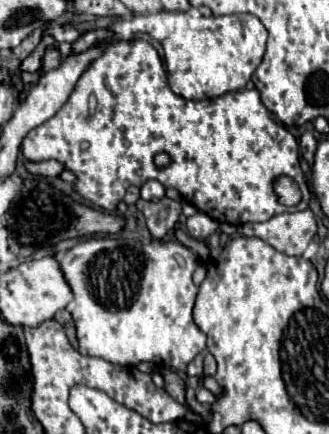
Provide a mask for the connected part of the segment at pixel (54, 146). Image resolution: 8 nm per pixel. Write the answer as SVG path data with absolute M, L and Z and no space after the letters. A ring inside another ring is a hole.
M105 27L85 31L76 43L72 43L72 53L76 55L83 48L91 47L91 42L106 42L107 45L102 55L94 59L90 67L80 75L70 99L62 105L62 109L44 125L32 129L26 135L22 141L22 155L28 161L62 161L66 169L76 175L76 191L104 211L116 211L116 205L122 201L126 189L130 185L144 185L148 179L160 181L166 189L172 187L180 191L186 203L194 205L198 211L206 213L218 223L242 225L250 221L268 221L274 215L302 211L309 207L311 191L300 167L298 140L264 107L256 89L224 93L222 97L210 101L186 101L184 97L172 93L168 87L162 59L148 41L112 41L111 31ZM90 93L96 97L96 109L92 115L88 107ZM156 153L168 153L170 163L162 169L156 167ZM280 175L296 179L302 194L296 207L278 203L272 183Z

